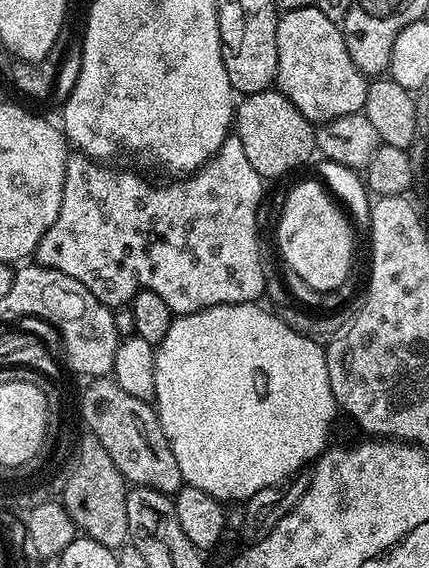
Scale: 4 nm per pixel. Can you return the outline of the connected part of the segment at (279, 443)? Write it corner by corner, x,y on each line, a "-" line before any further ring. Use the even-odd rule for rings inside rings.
259,302
223,303
189,315
176,315
170,327
166,329
162,341
155,344
154,410
166,433
166,441
170,441
174,461
178,461
178,469
187,486
202,489
221,501
229,501
228,499
246,501
254,493
258,493
258,489
277,486
304,469
304,466
307,468
309,464
319,459
329,446
328,430
331,429
336,415
338,416
336,398
330,389
330,373
326,369
325,348
319,343
310,341
310,337
302,337
302,333
294,333
294,329
290,329
290,325
286,325
279,314
271,315
260,306

